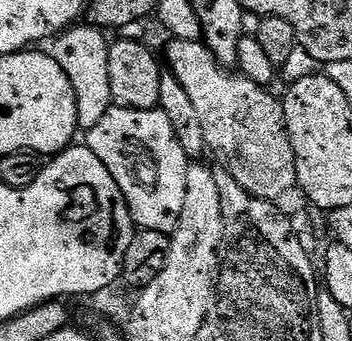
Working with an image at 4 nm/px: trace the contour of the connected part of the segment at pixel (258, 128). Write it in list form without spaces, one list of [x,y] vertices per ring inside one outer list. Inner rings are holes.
[[[201,41],[168,42],[169,50],[166,51],[164,60],[169,60],[168,68],[183,83],[191,103],[195,103],[195,111],[203,123],[205,143],[210,150],[222,153],[225,157],[234,157],[241,164],[241,169],[249,177],[242,176],[240,183],[246,193],[255,195],[264,201],[280,202],[280,197],[285,197],[297,185],[295,151],[292,150],[287,123],[284,117],[282,102],[269,94],[270,90],[263,85],[257,85],[251,79],[241,76],[240,72],[230,71],[215,59],[212,51]]]

